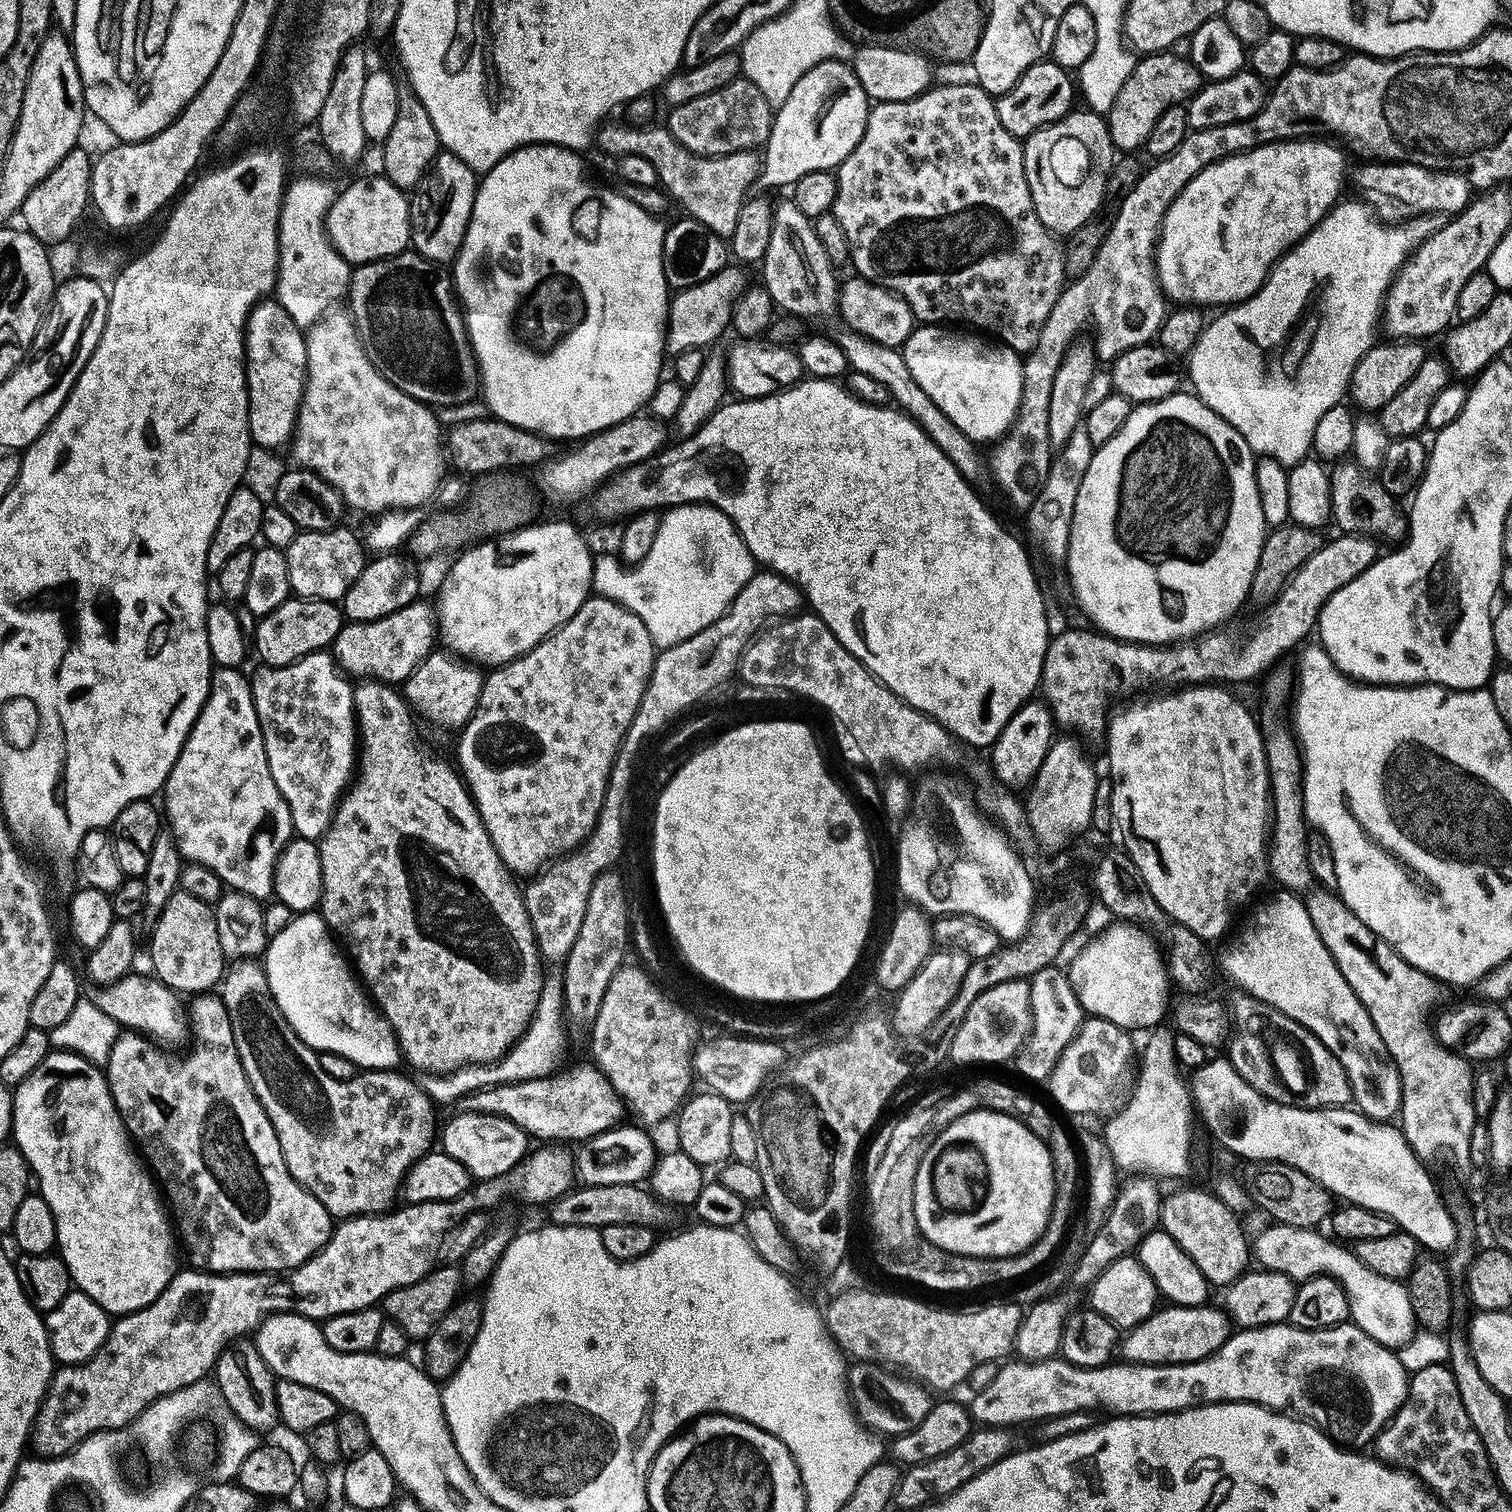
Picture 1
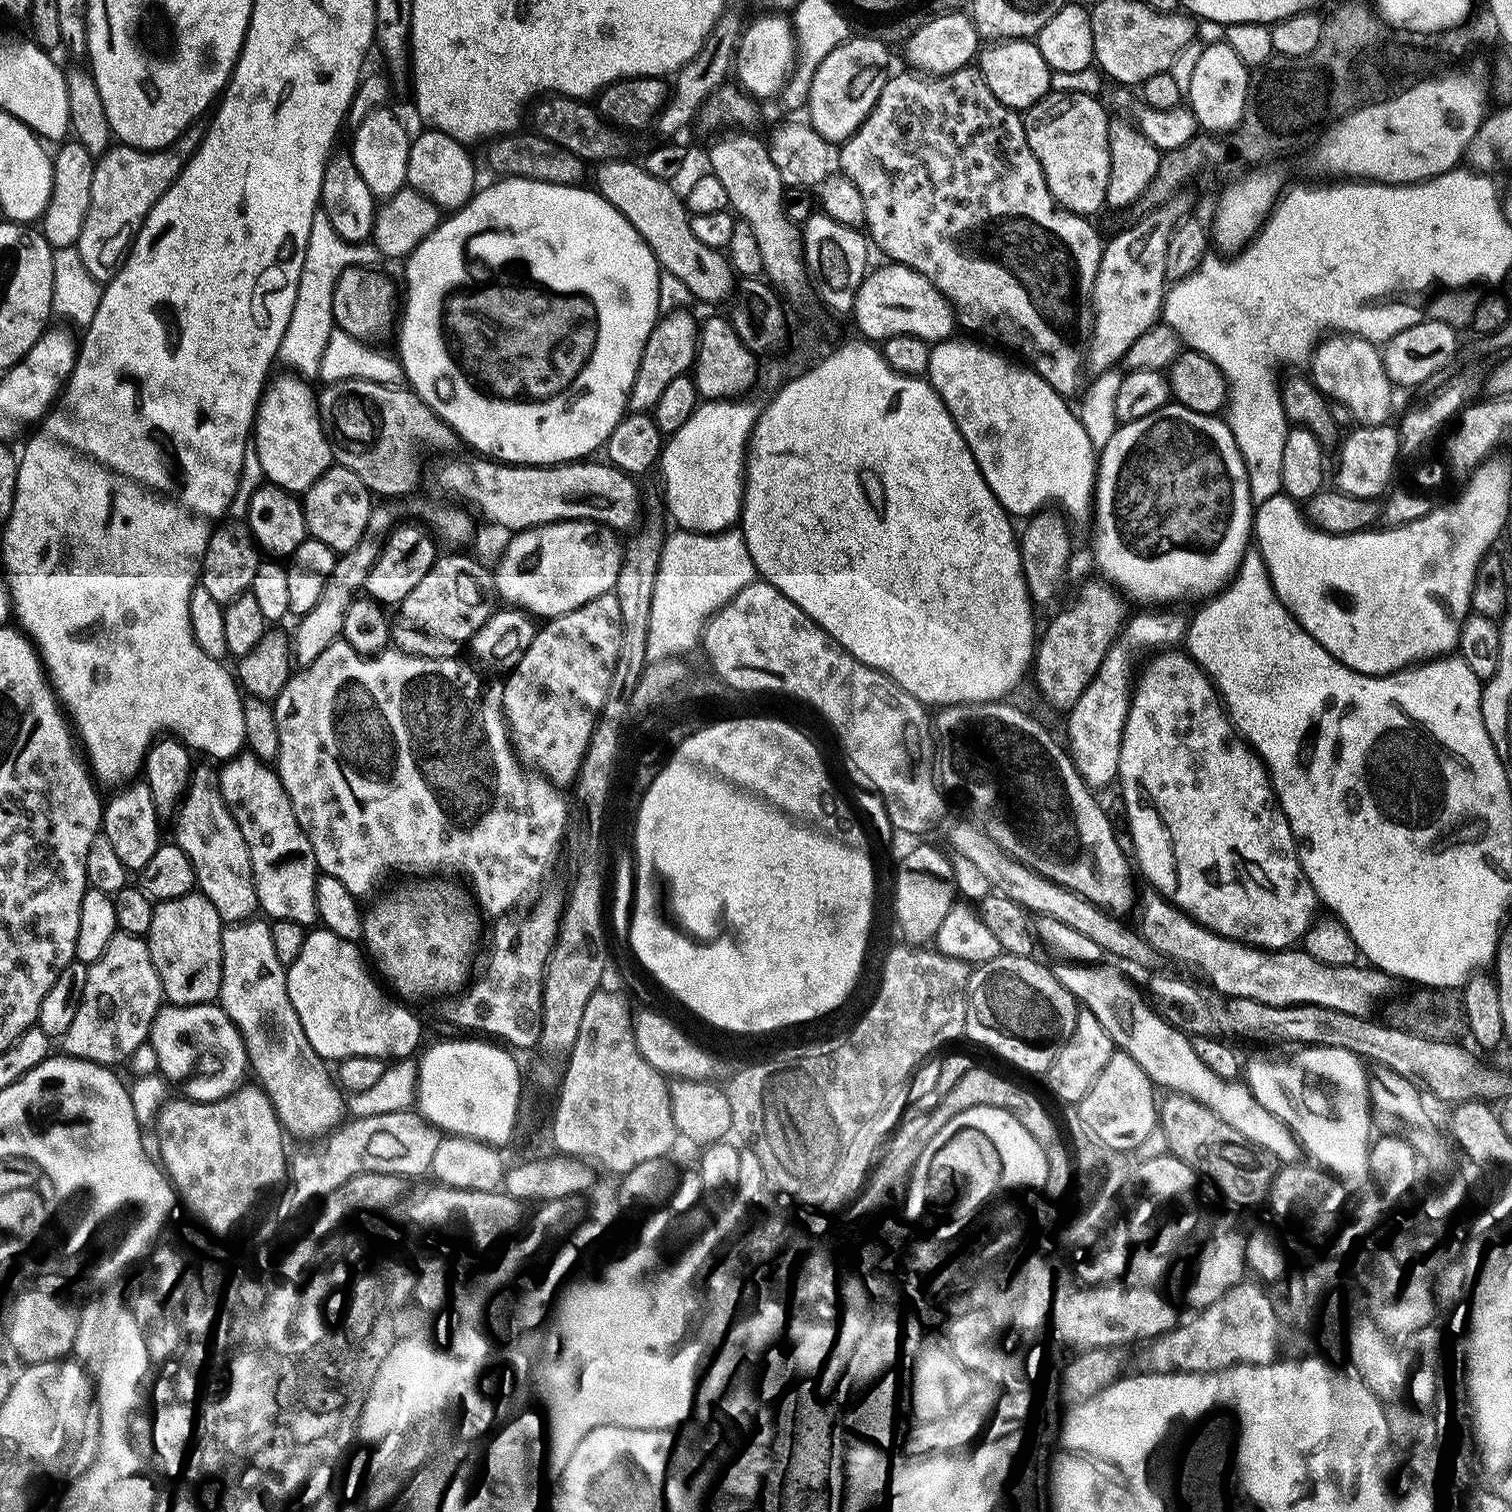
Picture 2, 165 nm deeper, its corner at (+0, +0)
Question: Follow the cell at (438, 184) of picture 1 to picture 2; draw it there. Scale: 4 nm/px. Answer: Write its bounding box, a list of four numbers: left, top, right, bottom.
[408,130,478,214]

